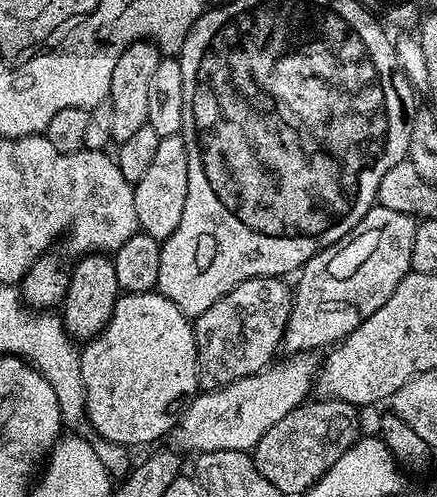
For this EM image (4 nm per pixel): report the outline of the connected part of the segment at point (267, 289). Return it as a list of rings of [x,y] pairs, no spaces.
[[[254,277],[243,281],[223,297],[219,297],[211,307],[199,317],[194,318],[195,345],[199,360],[199,383],[204,390],[210,391],[228,385],[242,377],[259,373],[272,364],[275,352],[280,352],[283,332],[291,314],[293,289],[286,285],[283,277]]]

